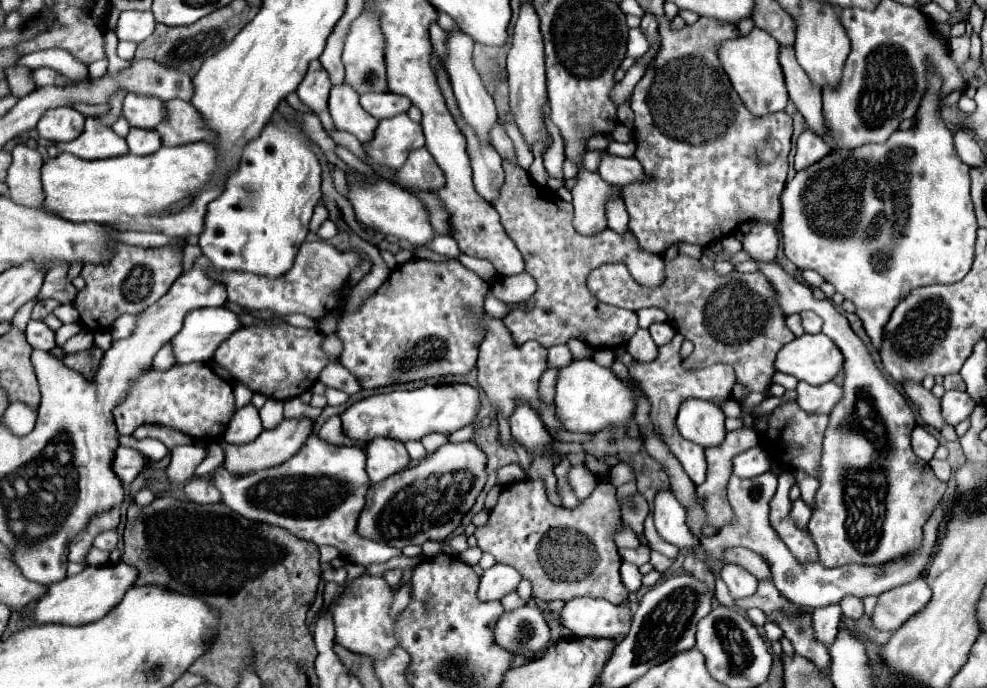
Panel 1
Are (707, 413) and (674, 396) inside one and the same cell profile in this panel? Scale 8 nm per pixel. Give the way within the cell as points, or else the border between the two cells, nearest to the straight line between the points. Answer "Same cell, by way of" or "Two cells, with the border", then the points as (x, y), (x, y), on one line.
Two cells, with the border (704, 449), (681, 436), (676, 423), (677, 414), (683, 402), (693, 398), (702, 401), (706, 400), (721, 407)

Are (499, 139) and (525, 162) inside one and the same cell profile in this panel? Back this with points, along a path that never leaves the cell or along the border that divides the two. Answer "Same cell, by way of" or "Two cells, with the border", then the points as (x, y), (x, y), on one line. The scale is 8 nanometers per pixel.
Two cells, with the border (502, 123), (504, 129), (506, 130), (506, 133), (512, 140), (516, 156), (516, 163)

